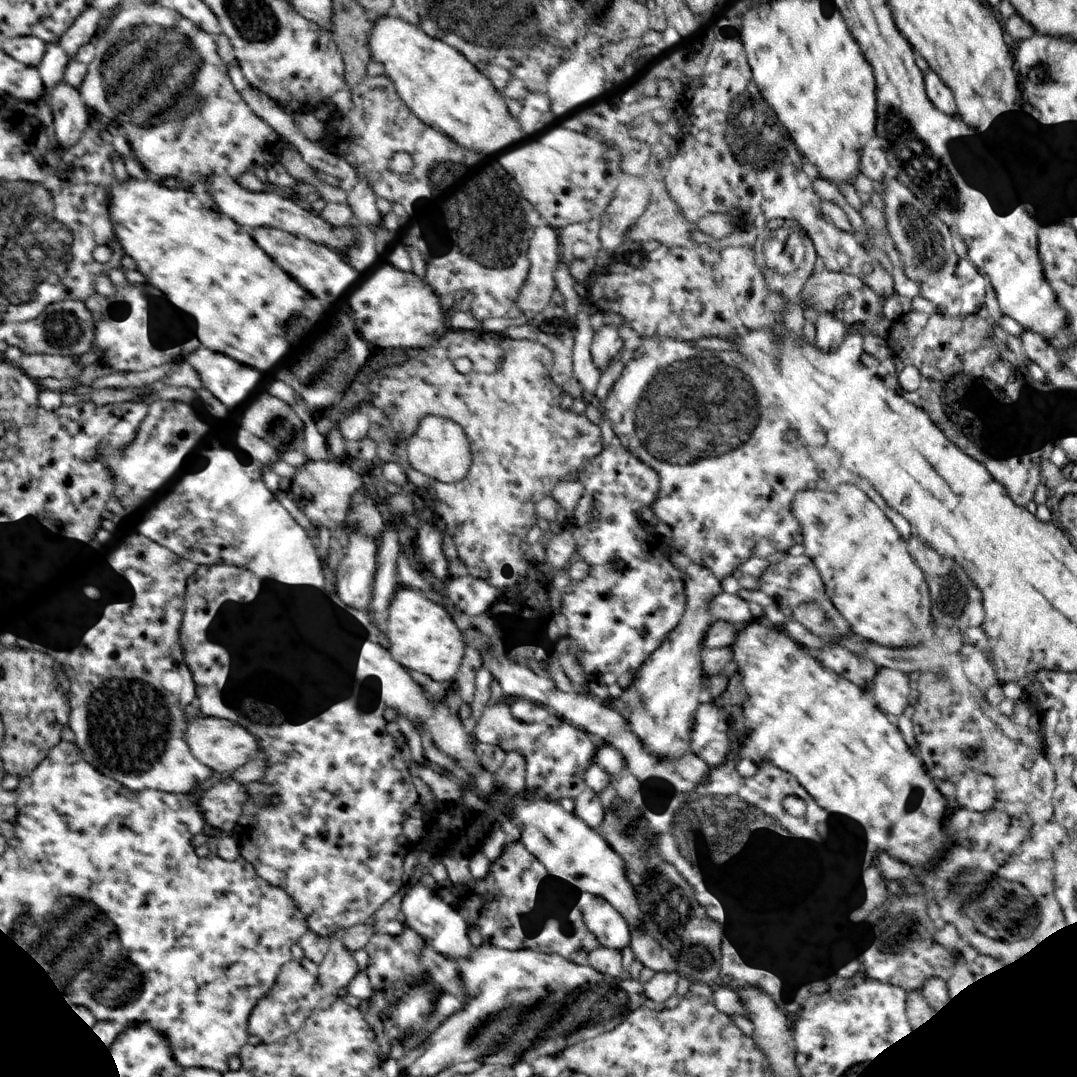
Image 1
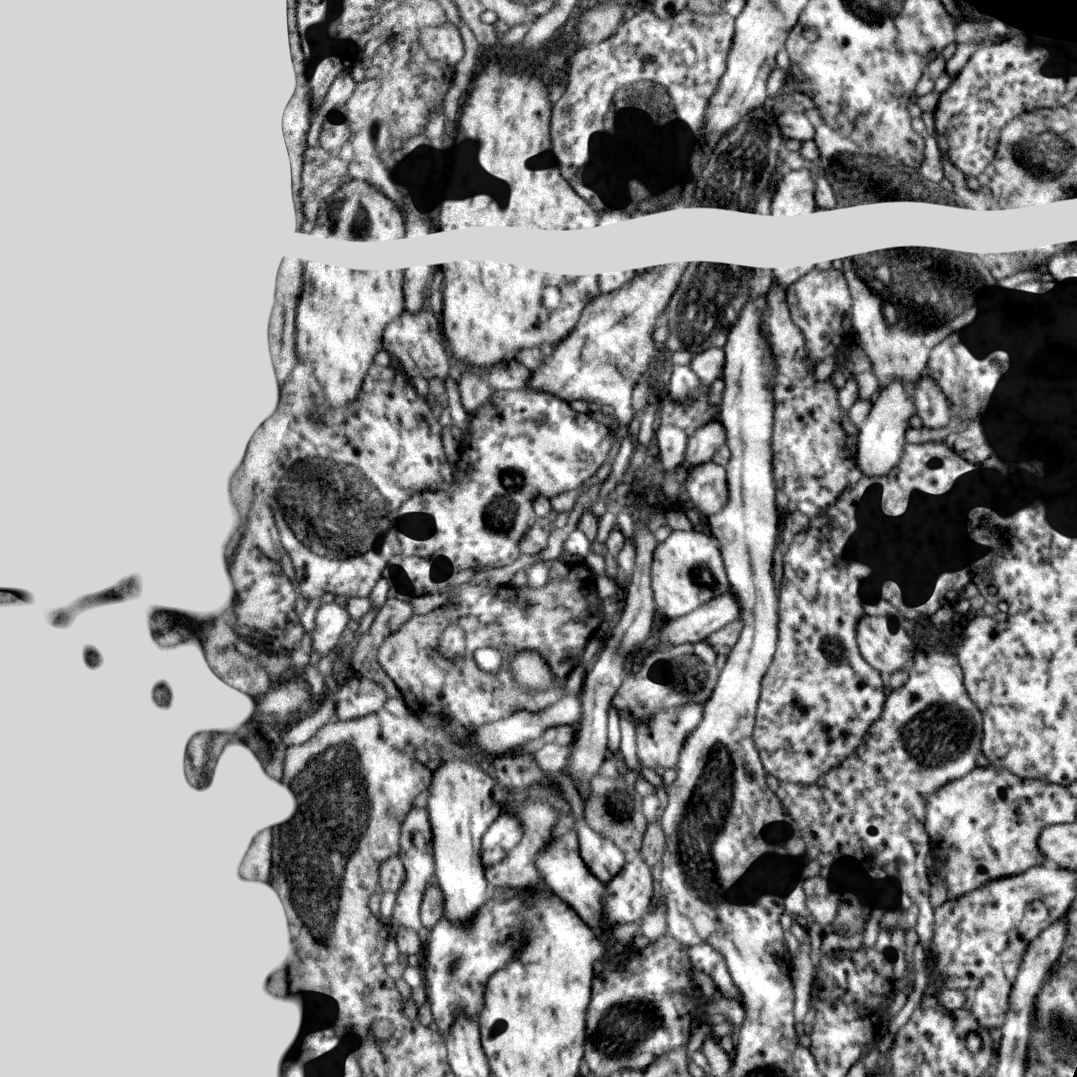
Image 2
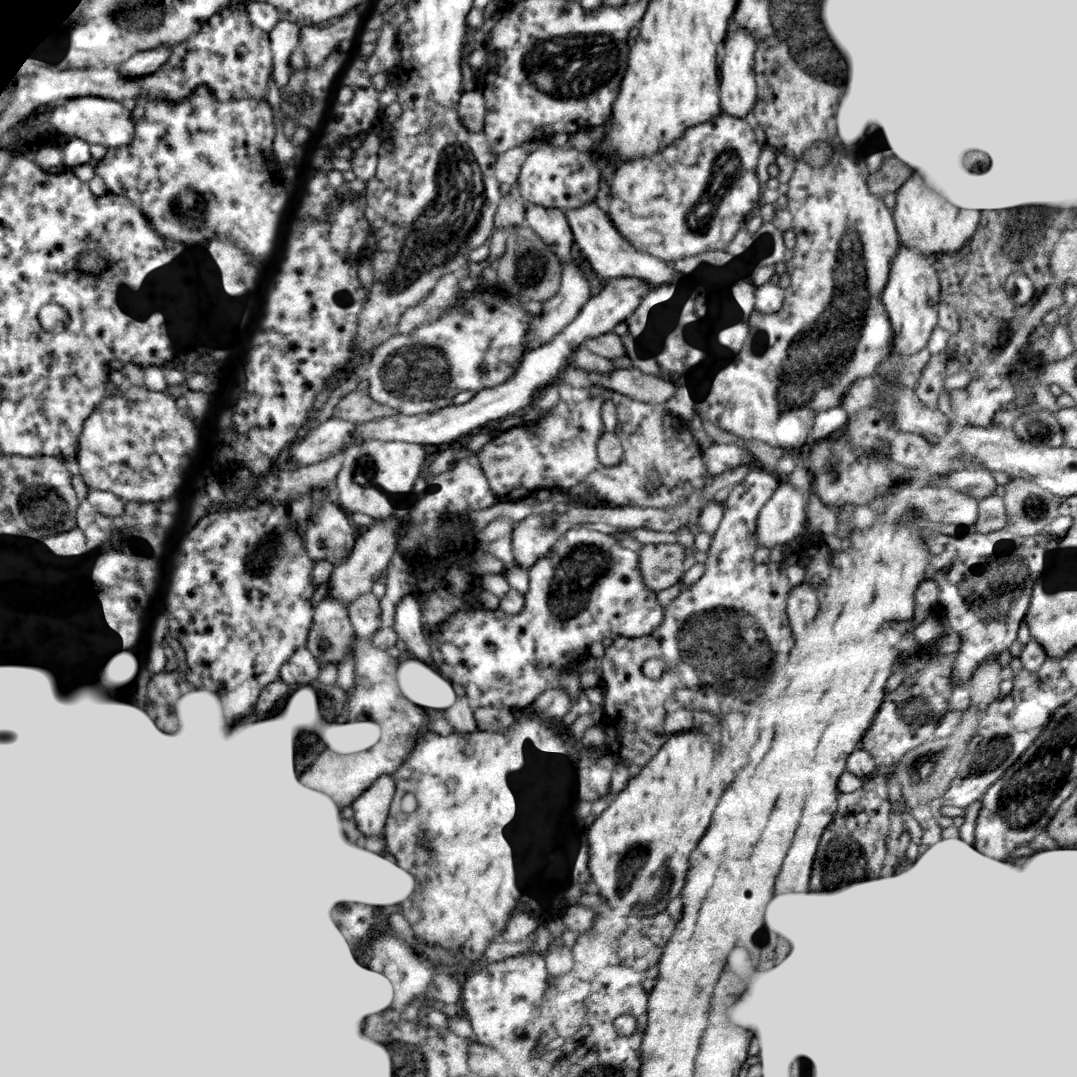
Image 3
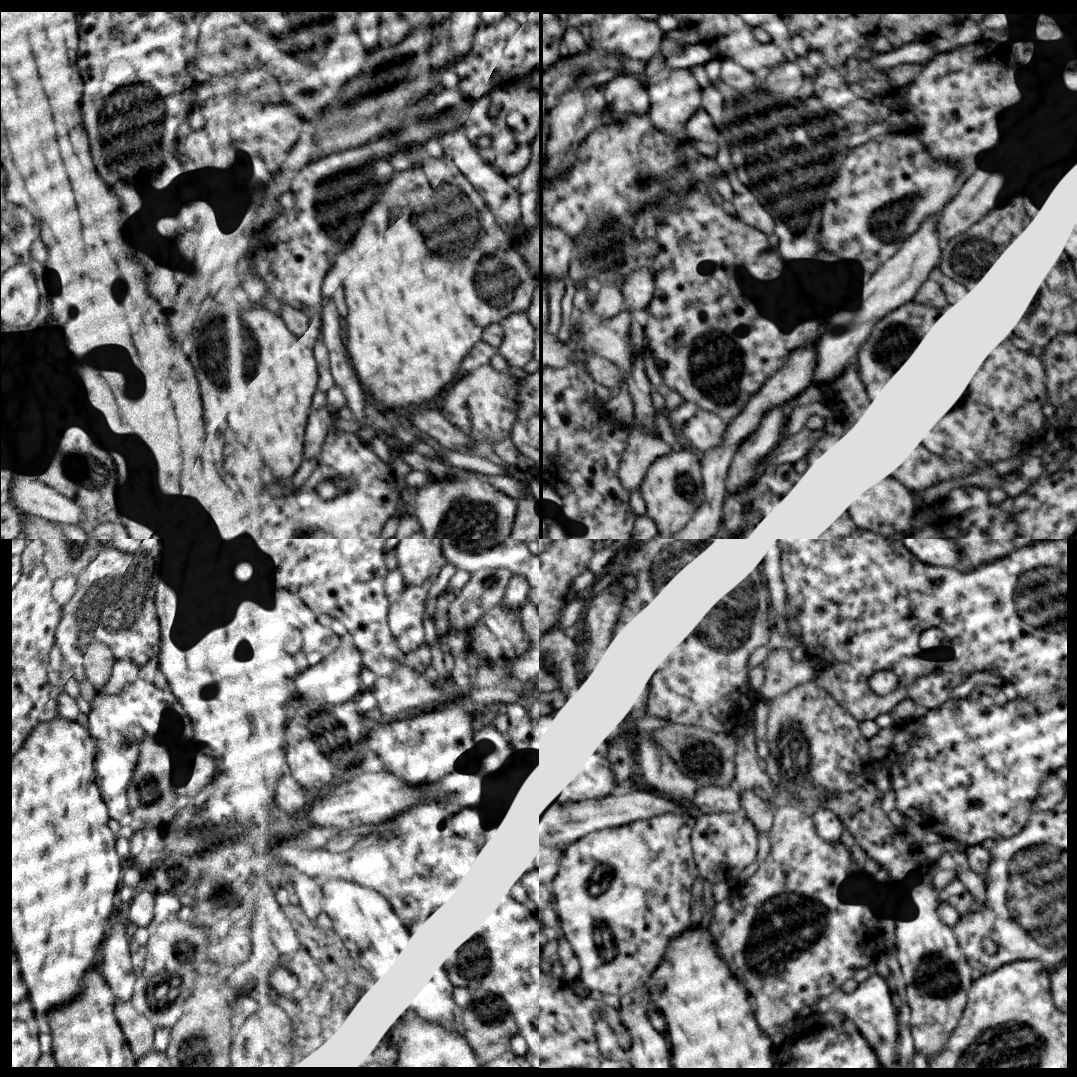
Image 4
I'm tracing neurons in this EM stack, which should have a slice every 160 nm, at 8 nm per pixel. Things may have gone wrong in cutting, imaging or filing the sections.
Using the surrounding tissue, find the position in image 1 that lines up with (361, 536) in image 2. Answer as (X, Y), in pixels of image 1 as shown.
(666, 411)

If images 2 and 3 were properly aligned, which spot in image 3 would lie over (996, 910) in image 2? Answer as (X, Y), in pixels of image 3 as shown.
(213, 84)

